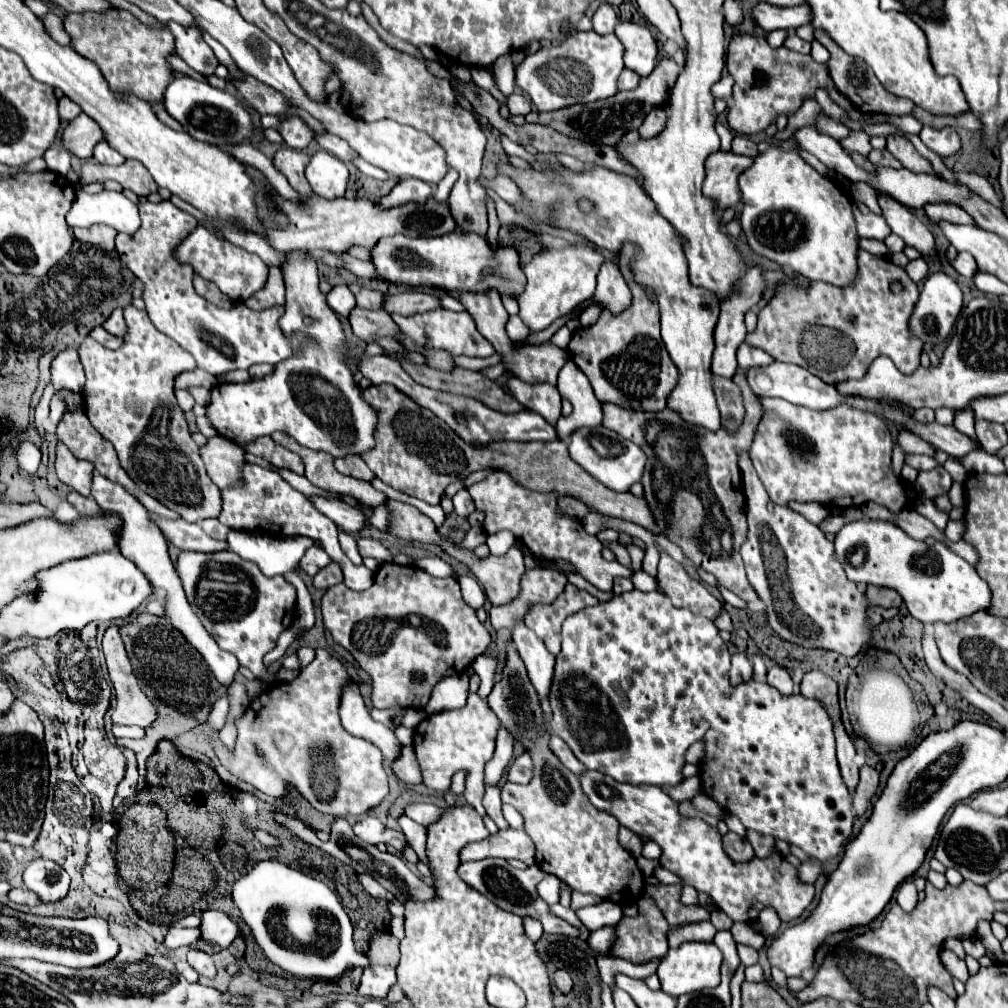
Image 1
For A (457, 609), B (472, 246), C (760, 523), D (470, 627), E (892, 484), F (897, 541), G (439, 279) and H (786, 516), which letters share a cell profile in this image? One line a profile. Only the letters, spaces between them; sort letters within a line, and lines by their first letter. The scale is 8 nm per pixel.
A D
B G
C H
E
F

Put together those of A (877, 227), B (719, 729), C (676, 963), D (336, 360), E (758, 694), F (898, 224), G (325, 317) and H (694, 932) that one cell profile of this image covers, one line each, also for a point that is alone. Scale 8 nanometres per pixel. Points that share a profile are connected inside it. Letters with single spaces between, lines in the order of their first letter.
A
B E
C
D G
F
H

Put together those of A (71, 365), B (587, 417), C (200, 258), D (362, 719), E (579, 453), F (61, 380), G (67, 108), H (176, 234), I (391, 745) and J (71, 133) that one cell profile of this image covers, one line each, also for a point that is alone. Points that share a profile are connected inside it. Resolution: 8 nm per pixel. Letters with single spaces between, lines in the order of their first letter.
A F
B
C
D I
E
G
H
J

